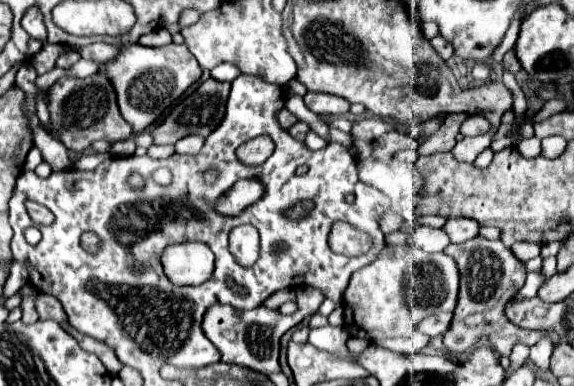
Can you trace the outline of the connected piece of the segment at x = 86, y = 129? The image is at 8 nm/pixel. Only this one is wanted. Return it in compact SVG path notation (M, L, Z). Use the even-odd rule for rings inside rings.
M94 73L86 79L78 77L60 77L50 87L50 119L56 129L56 135L72 151L84 151L92 141L106 139L110 143L132 137L132 127L118 111L116 91L106 77L106 73Z

